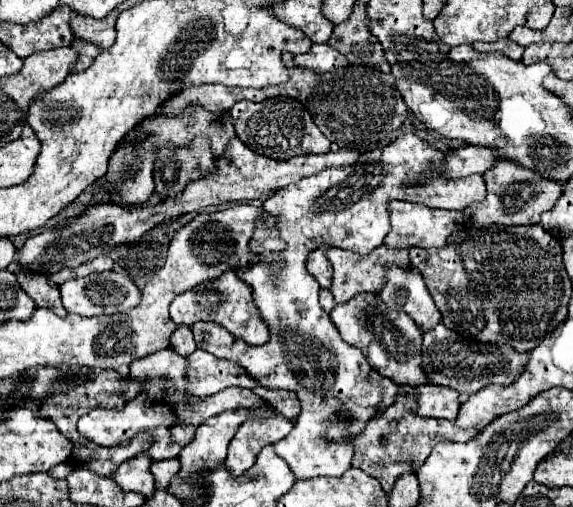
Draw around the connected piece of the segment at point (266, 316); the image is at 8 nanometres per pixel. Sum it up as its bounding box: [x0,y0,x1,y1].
[192,133,486,479]

